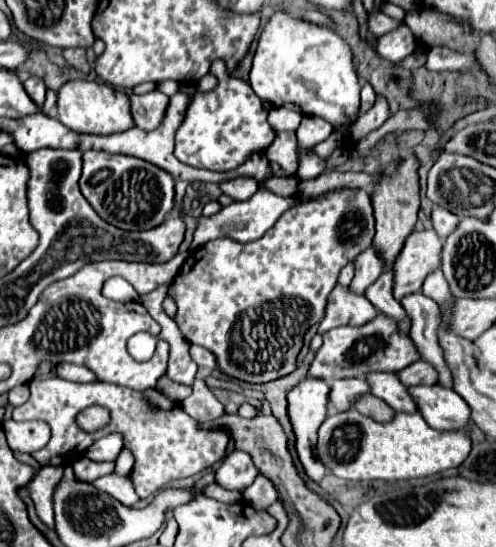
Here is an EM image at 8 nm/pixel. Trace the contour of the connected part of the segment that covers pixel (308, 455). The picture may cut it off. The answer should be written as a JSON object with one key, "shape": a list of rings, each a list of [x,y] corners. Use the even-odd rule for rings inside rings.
{"shape":[[[306,376],[300,384],[296,384],[290,392],[288,392],[288,414],[294,426],[294,434],[296,434],[296,450],[298,450],[298,458],[306,470],[306,474],[310,478],[314,478],[316,482],[322,480],[322,476],[326,474],[326,466],[314,456],[314,444],[316,444],[316,436],[318,436],[318,428],[320,424],[326,420],[328,414],[328,384],[324,380]]]}

